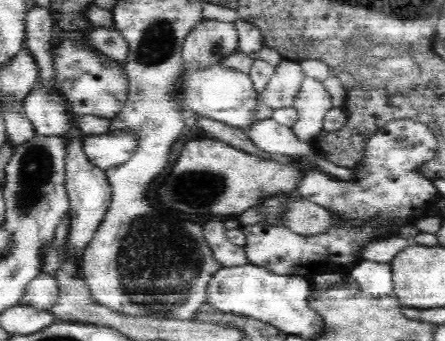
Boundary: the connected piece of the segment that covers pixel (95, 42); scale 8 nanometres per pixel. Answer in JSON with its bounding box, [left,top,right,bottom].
[86,27,128,65]

